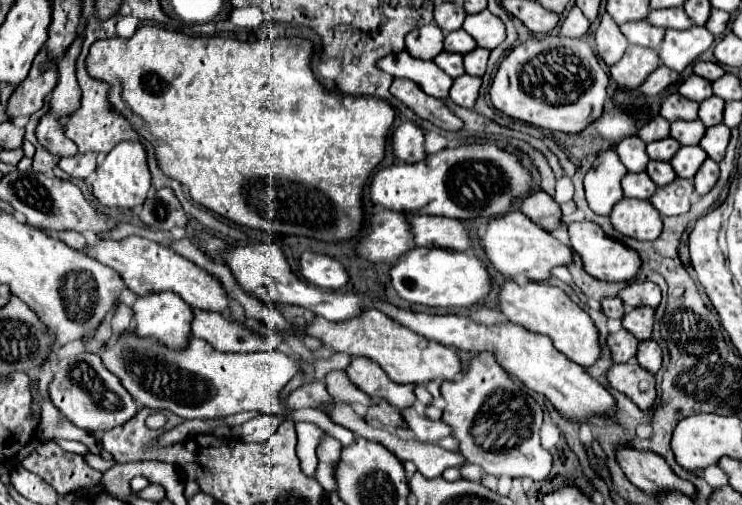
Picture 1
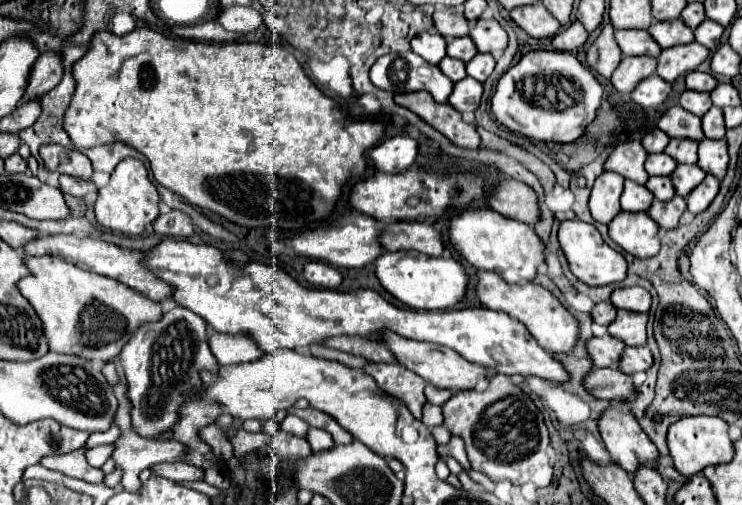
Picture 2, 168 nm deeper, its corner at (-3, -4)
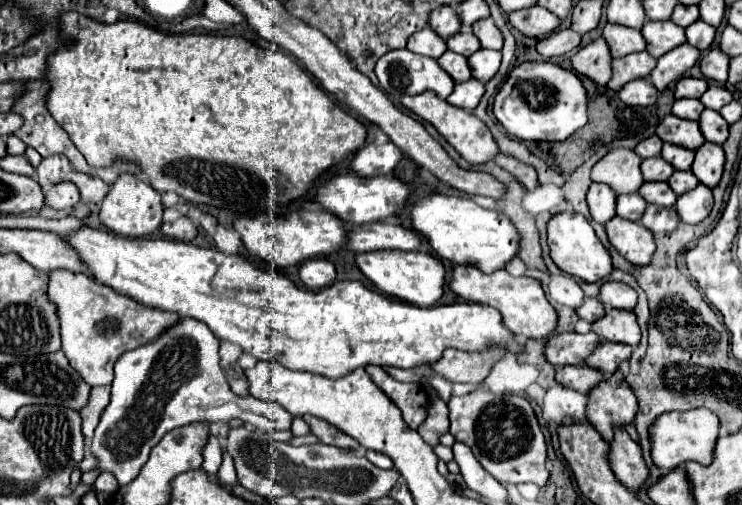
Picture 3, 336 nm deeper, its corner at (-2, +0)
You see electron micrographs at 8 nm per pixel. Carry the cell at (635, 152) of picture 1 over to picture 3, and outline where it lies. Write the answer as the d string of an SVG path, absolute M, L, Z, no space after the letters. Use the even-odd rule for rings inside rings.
M613 148L593 166L591 180L611 186L615 194L633 194L645 182L639 164L641 160L633 150Z

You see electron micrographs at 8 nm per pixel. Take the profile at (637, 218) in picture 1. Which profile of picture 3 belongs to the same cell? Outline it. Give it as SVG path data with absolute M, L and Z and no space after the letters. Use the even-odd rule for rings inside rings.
M615 216L605 224L605 230L609 242L625 260L635 266L645 266L651 262L651 256L655 252L655 240L653 234L645 230L645 226L641 226L641 222L631 222Z

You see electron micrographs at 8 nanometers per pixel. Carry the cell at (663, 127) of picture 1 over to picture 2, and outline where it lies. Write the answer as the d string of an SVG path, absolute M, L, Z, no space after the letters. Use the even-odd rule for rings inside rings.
M654 128L652 132L648 132L644 138L642 138L642 144L648 152L662 152L666 148L666 144L670 142L670 138L660 130L660 128Z

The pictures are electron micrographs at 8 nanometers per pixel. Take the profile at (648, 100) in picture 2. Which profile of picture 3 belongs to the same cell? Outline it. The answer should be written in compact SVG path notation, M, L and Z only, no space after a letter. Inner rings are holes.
M639 78L639 80L627 82L627 86L623 86L617 92L617 96L625 106L653 106L659 92L649 82L649 78Z

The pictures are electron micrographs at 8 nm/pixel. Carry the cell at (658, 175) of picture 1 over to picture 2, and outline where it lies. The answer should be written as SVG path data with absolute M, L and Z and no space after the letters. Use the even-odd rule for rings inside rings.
M650 176L648 182L646 182L646 186L654 194L654 198L658 198L662 202L674 198L674 194L676 194L676 190L672 186L672 180L664 178L664 176Z

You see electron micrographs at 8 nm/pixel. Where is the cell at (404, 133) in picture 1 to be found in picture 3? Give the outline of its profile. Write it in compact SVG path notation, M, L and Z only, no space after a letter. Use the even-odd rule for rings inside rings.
M389 142L385 146L365 144L349 160L349 170L361 178L385 176L397 166L399 160L401 160L401 150L393 142Z

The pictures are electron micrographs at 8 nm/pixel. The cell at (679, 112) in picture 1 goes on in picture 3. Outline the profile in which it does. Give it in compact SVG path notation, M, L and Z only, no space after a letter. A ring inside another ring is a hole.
M669 114L661 120L661 124L657 126L657 136L663 142L671 142L675 146L683 146L689 150L697 150L705 142L697 122L675 118L673 114Z

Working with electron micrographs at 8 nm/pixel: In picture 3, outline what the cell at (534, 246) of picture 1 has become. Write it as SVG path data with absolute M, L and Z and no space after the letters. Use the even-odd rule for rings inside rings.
M443 194L423 196L413 204L409 218L411 230L425 236L441 260L475 266L481 272L503 268L519 250L519 234L507 216L497 210L485 210L467 198Z

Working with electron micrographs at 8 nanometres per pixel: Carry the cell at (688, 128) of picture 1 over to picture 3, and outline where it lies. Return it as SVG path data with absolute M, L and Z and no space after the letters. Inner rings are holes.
M663 144L663 152L661 156L671 162L671 166L675 166L675 170L691 170L695 152L685 150L681 146L673 146L673 144Z

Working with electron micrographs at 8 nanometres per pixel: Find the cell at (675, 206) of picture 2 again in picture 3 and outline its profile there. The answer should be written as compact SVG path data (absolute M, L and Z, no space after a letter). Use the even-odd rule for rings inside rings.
M647 206L643 218L639 220L647 230L651 230L655 236L669 234L677 228L679 216L675 208L657 208L657 206Z

